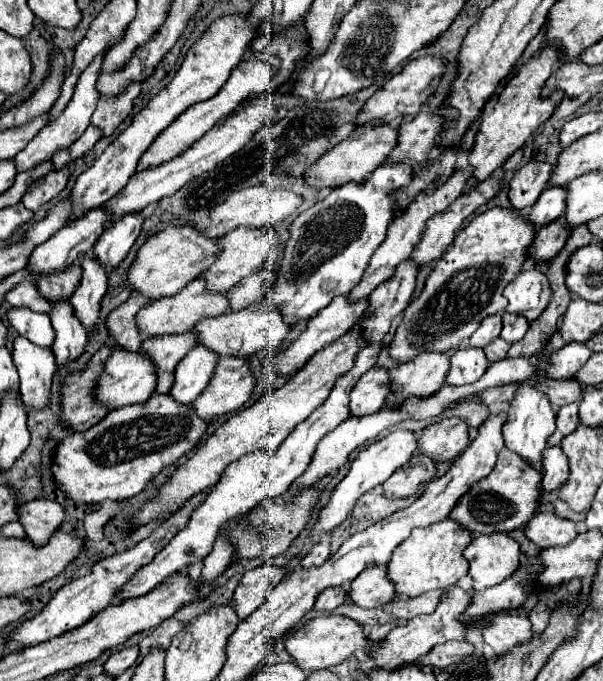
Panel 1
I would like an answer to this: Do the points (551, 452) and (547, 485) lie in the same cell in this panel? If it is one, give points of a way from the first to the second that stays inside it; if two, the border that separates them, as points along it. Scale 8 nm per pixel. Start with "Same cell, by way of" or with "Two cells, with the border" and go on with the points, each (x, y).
Same cell, by way of (551, 469)

